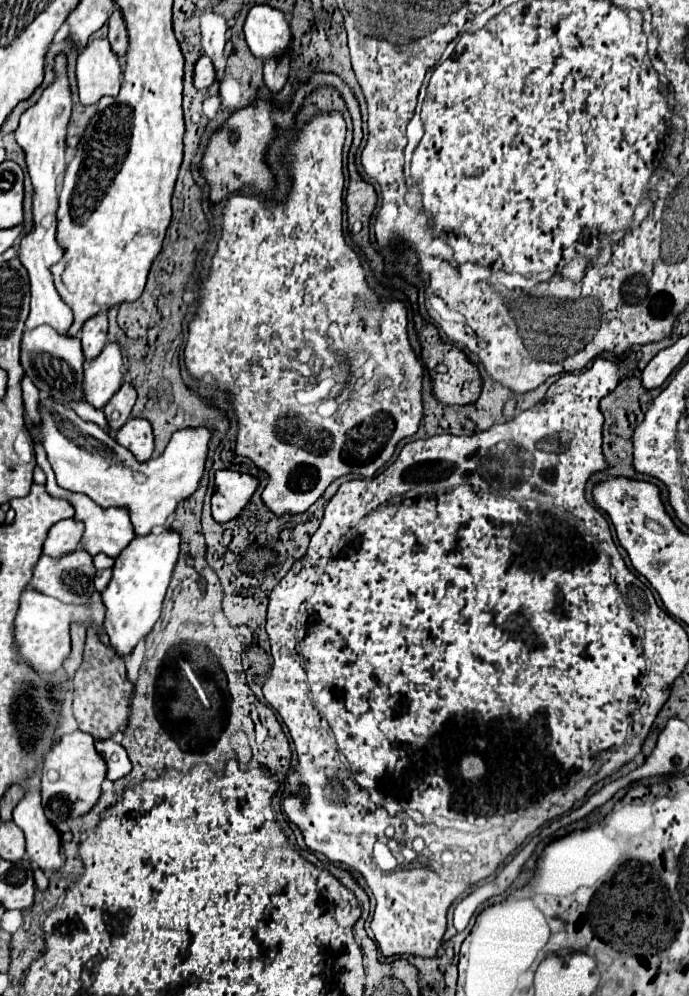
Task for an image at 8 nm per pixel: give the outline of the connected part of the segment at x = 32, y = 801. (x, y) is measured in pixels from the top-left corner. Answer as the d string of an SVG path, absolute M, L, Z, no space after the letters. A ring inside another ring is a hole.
M40 772L34 774L32 778L26 780L26 796L18 802L16 810L14 810L14 824L18 828L22 828L22 832L26 834L26 854L28 858L44 872L58 872L64 862L66 862L66 856L64 856L64 848L62 848L62 840L60 840L60 834L58 830L48 822L48 818L44 816L44 808L40 804Z

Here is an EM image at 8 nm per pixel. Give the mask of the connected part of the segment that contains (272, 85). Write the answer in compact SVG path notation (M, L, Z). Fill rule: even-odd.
M288 56L282 60L264 62L264 84L272 94L278 94L288 80Z

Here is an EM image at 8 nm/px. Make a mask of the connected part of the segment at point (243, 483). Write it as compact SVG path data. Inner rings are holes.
M234 470L216 472L216 492L212 496L212 516L216 522L228 522L242 514L260 480L252 474Z

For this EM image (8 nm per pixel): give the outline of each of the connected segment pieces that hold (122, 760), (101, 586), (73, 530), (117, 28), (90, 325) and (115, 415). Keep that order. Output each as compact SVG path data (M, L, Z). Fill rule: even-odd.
M98 740L96 750L102 752L106 758L106 764L108 764L106 778L118 780L132 770L132 762L130 762L126 750L120 744L116 744L114 740Z
M111 569L97 570L94 575L94 588L99 592L102 592L110 582L112 577Z
M74 518L60 520L48 532L48 538L44 542L44 554L58 558L66 552L76 550L76 546L80 544L82 532L84 532L84 522L76 522Z
M114 10L114 14L108 20L110 24L110 32L108 32L108 40L112 44L112 50L118 54L120 62L124 64L126 58L126 50L128 50L128 30L124 26L124 16L120 14L120 10Z
M100 312L92 318L86 320L80 340L82 340L82 350L86 358L96 358L100 350L106 344L106 332L108 332L108 316L106 312Z
M124 384L120 388L120 392L114 394L114 398L108 402L108 406L104 406L104 414L108 418L108 424L112 430L118 430L126 424L126 420L130 418L130 410L136 402L136 390L132 384Z

